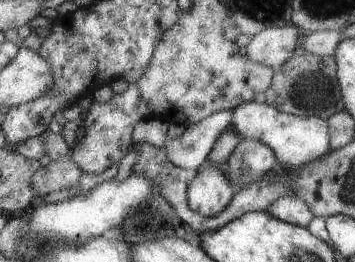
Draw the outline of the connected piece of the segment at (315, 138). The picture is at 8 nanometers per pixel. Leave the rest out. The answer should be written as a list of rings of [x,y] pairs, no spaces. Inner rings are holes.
[[[261,98],[246,100],[233,108],[230,129],[238,137],[253,139],[267,145],[273,151],[276,163],[285,169],[297,169],[312,163],[330,149],[330,129],[326,120],[285,113]]]

